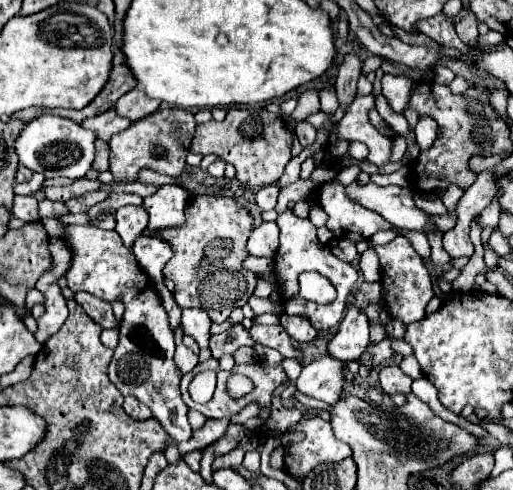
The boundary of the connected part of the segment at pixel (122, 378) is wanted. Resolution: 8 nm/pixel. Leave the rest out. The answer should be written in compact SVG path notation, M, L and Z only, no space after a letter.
M66 225L64 227L64 237L66 245L72 251L72 263L70 269L66 271L66 281L68 287L76 293L76 291L86 291L90 295L96 295L108 303L114 303L116 299L120 299L124 303L124 321L120 323L120 337L118 337L118 347L114 349L114 357L110 361L110 381L122 391L124 397L132 395L138 401L142 401L144 405L148 405L154 413L154 417L162 423L162 427L166 429L166 433L174 439L174 441L186 441L192 437L192 427L188 423L188 407L184 405L182 397L180 397L180 369L174 363L174 339L172 339L172 329L168 323L168 315L162 307L160 295L154 287L154 281L148 277L146 271L140 269L134 253L122 243L122 239L118 239L116 231L104 231L100 227L90 227L90 225Z

